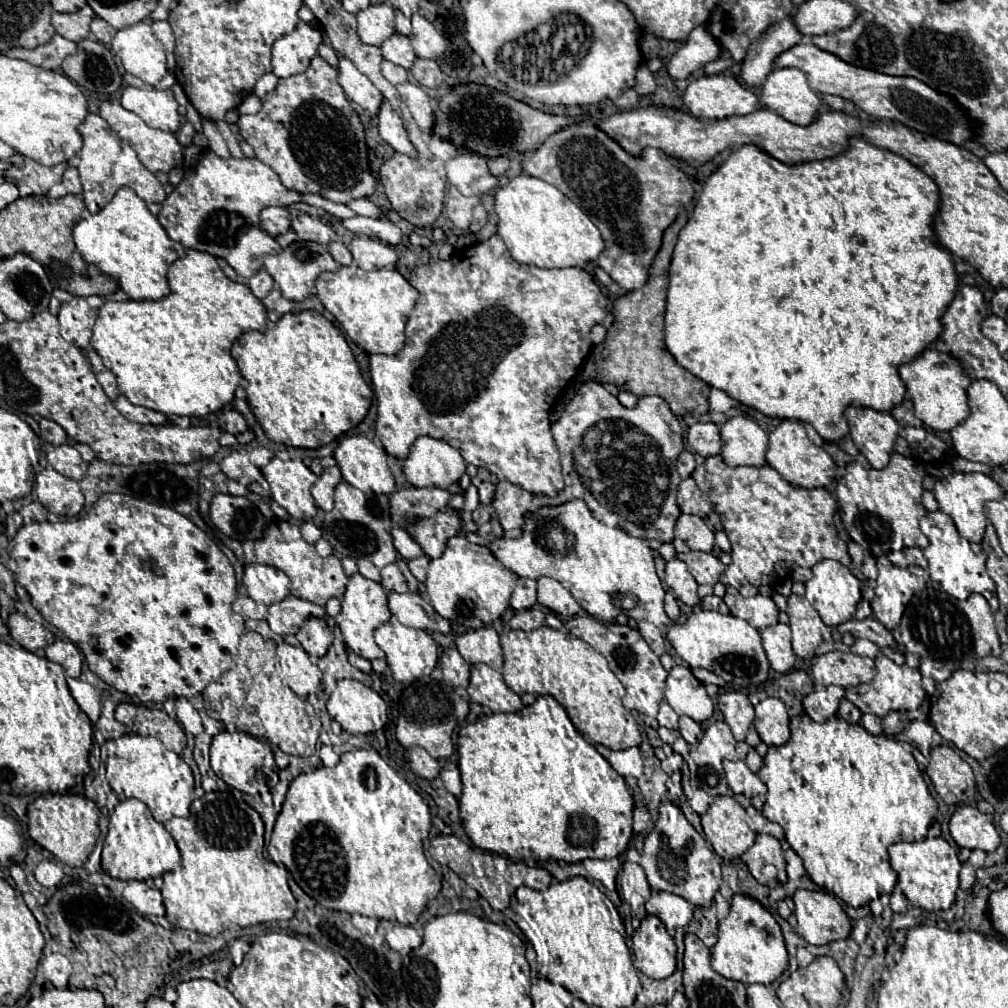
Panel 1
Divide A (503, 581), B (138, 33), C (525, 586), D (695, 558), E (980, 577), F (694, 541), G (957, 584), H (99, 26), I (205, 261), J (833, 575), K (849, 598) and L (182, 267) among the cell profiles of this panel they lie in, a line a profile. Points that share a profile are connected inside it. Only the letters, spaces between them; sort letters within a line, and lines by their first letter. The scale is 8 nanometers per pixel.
A
B
C
D
E G
F
H
I L
J K

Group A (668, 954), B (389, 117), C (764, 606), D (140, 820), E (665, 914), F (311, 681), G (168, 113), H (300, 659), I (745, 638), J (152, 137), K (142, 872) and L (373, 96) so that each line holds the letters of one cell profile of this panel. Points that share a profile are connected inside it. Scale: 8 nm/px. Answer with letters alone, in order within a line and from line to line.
A
B
C
D K
E
F H
G
I
J
L

